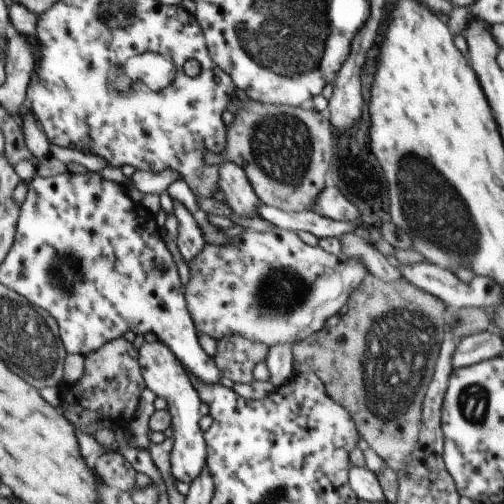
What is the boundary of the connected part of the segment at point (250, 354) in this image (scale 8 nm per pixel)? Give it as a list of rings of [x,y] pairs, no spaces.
[[[235,334],[216,341],[216,352],[212,357],[222,376],[233,384],[239,382],[248,387],[254,379],[254,366],[261,364],[267,356],[269,350],[265,344],[249,342],[247,338]]]

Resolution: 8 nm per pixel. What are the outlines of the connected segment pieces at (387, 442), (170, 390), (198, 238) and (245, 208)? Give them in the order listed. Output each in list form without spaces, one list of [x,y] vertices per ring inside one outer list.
[[[370,273],[347,299],[347,312],[335,326],[325,327],[292,343],[294,372],[311,372],[321,380],[327,396],[351,416],[359,437],[389,468],[401,470],[417,440],[422,400],[433,374],[440,342],[443,340],[445,306],[442,299],[419,290],[405,279],[379,280]]]
[[[160,341],[151,344],[143,343],[138,351],[137,364],[145,387],[151,390],[156,397],[165,400],[165,409],[169,412],[172,432],[169,441],[169,470],[175,481],[190,483],[201,474],[203,466],[206,466],[205,440],[197,425],[202,416],[202,413],[199,412],[201,401],[197,391],[192,384],[189,384],[187,374],[181,368],[180,362]]]
[[[172,202],[172,204],[171,214],[177,220],[176,245],[181,257],[188,265],[195,256],[201,254],[201,250],[206,244],[203,242],[199,226],[195,224],[195,219],[189,214],[189,211],[179,202]]]
[[[232,162],[219,163],[219,189],[223,193],[223,202],[233,215],[259,218],[255,208],[261,202],[242,167],[235,166]]]

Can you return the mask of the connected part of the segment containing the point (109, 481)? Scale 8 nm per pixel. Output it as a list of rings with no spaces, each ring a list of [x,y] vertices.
[[[116,450],[104,452],[95,460],[93,472],[109,486],[126,491],[134,487],[135,470]]]

